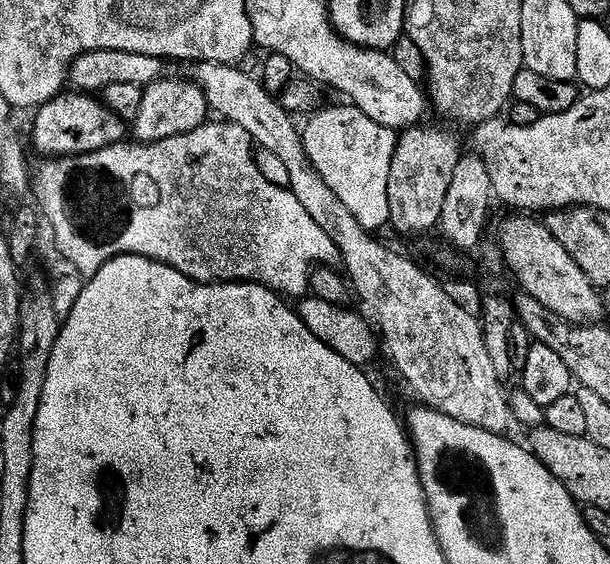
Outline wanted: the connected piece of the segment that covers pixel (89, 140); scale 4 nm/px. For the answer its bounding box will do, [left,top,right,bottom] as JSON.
[32,92,126,158]

